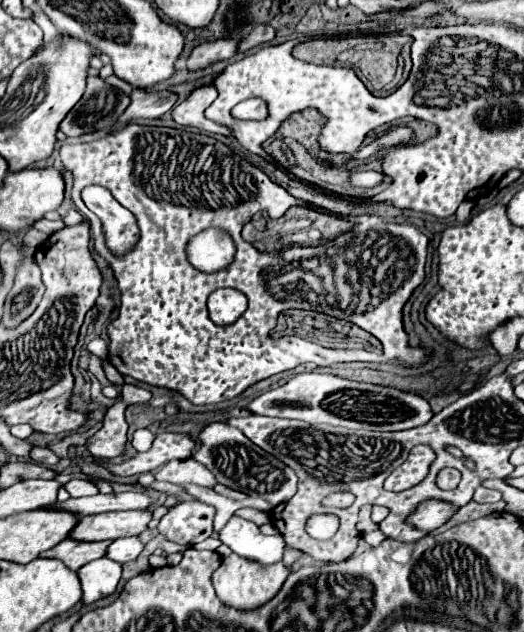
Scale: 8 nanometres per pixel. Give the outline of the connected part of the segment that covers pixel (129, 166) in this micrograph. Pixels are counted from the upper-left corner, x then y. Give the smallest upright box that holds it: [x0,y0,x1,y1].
[60,123,431,405]

